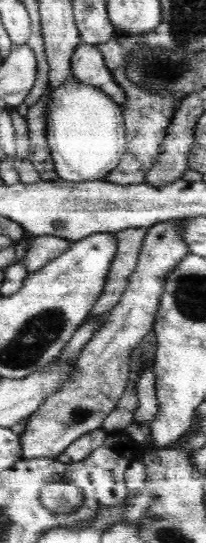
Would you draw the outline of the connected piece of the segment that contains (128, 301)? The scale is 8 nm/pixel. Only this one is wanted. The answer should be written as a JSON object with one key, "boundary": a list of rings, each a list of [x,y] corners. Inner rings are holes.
{"boundary":[[[189,217],[161,221],[148,229],[129,283],[121,299],[108,313],[106,321],[82,349],[77,361],[77,372],[26,421],[27,428],[23,435],[19,436],[23,459],[54,459],[78,438],[101,429],[107,415],[117,408],[117,403],[129,383],[132,351],[139,347],[141,340],[154,329],[166,275],[190,254],[190,249],[180,236],[185,218]]]}

